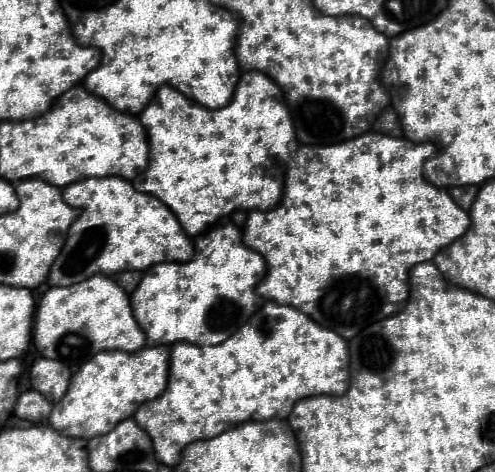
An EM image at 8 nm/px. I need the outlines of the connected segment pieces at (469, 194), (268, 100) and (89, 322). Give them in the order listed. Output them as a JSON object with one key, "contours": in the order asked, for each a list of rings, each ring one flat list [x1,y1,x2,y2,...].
{"contours":[[[469,185,469,187,451,187,451,189,449,189,449,195,455,199,455,203,457,203,459,207,463,207,463,209,467,211,467,209,471,207,471,203,473,203,477,191,479,191,477,185]],[[245,71,237,83,233,101,223,109,207,109,187,99,175,87,163,85,147,109,139,115,139,121,149,135,149,167,139,173,131,183,137,191,155,195,161,199,181,221,181,227,189,237,203,233,207,225,231,215,237,209,273,209,283,197,283,173,267,173,271,163,279,155,289,155,289,145,295,139,293,121,285,107,283,91,279,85,261,71]],[[97,273,75,285,51,287,43,295,35,315,33,343,43,357,59,359,69,365,71,371,77,371,99,351,141,349,145,345,145,333,133,317,127,291,115,285,111,277]]]}

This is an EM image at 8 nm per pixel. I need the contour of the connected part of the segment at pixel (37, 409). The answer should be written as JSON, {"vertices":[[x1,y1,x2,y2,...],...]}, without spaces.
{"vertices":[[29,389,25,393,21,393,17,405,15,405,15,417,19,419,27,419,33,423,45,423,47,415,51,413,53,403,47,401,39,391]]}

